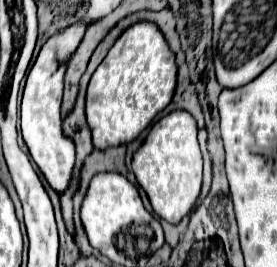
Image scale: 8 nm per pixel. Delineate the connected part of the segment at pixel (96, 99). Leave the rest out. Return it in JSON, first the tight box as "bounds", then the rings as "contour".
{"bounds":[86,21,176,149],"contour":[[[140,21],[128,27],[112,45],[90,79],[86,95],[86,117],[96,149],[132,143],[150,121],[172,101],[176,89],[176,55],[154,23]]]}

